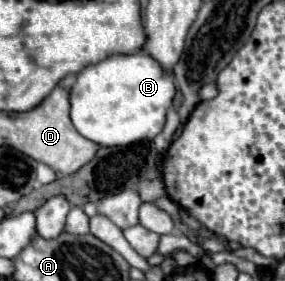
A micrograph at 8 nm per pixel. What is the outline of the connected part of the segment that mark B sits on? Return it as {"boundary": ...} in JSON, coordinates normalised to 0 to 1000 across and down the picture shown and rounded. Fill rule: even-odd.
{"boundary":[[[495,185],[474,192],[404,192],[340,228],[298,235],[263,306],[249,313],[249,427],[270,470],[354,520],[453,520],[495,498],[537,498],[579,448],[586,391],[600,384],[614,349],[614,270],[607,256],[579,256],[572,235]]]}

